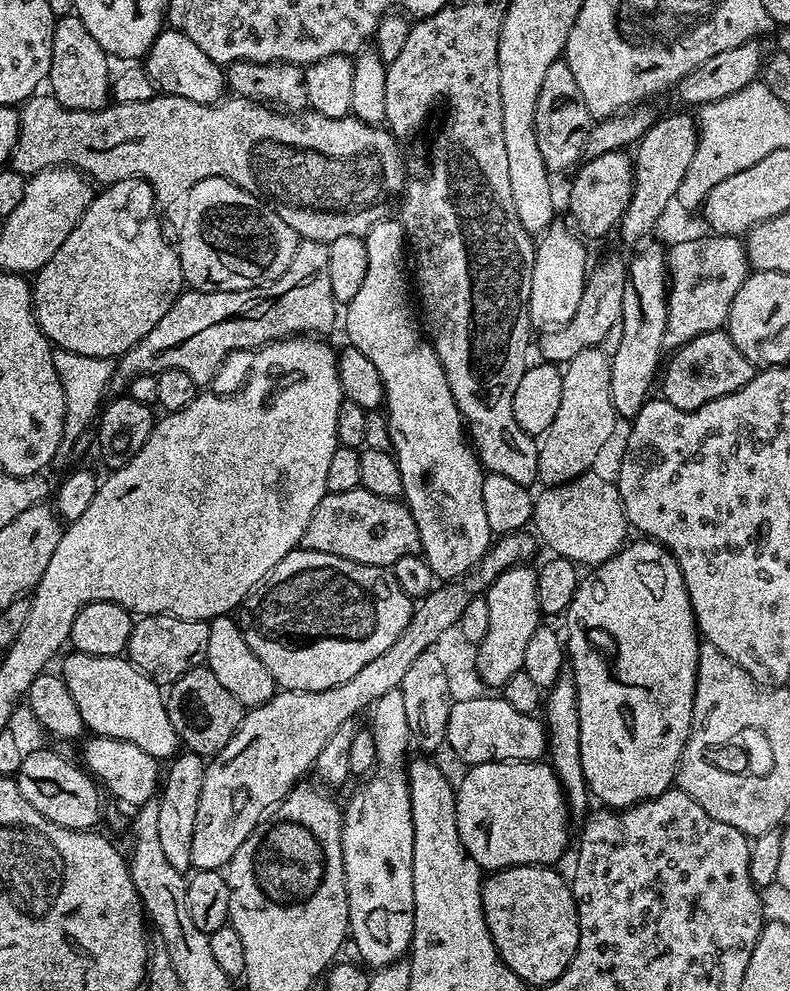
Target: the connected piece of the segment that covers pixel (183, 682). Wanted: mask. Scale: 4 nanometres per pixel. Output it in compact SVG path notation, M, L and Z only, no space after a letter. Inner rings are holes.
M207 666L191 668L182 678L178 678L166 692L166 703L170 722L174 730L180 735L181 745L187 751L197 752L199 756L211 758L230 742L230 738L238 730L238 726L244 720L246 711L244 705L214 678L214 674Z

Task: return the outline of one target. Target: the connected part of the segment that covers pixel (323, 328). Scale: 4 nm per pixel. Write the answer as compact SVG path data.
M300 240L290 265L276 280L263 284L261 288L251 288L241 292L198 292L185 290L166 310L166 315L142 342L138 342L129 352L119 357L116 364L115 379L121 382L133 380L135 376L159 374L170 370L182 370L198 386L208 386L216 376L220 363L231 352L240 352L243 348L259 350L273 340L286 340L297 334L324 334L338 324L338 305L334 290L330 290L330 250L328 245L317 240Z

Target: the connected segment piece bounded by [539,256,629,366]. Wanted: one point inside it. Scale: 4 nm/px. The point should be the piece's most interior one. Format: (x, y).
(600, 310)

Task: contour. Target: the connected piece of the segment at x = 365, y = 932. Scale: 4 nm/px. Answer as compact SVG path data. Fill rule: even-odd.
M399 688L390 690L390 694L382 694L370 709L372 721L370 727L374 734L374 750L376 751L376 766L370 775L363 781L364 784L348 800L348 805L343 805L344 821L342 822L342 866L344 867L344 885L346 886L346 898L348 899L348 931L351 943L356 943L356 948L360 951L360 956L365 960L365 965L372 964L373 969L384 968L388 964L401 959L411 949L412 935L414 934L414 822L412 821L412 807L410 806L410 790L408 789L408 765L410 755L408 748L412 744L410 726L406 723L406 709L404 699Z

